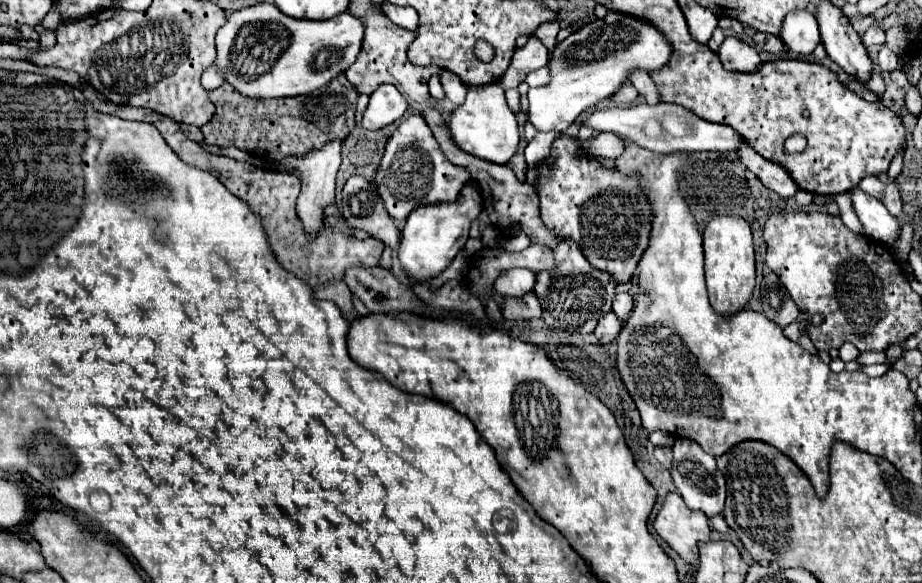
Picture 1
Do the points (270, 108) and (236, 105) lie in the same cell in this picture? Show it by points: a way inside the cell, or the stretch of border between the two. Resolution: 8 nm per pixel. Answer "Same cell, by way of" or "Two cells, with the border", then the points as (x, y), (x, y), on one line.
Same cell, by way of (253, 113), (236, 100)

